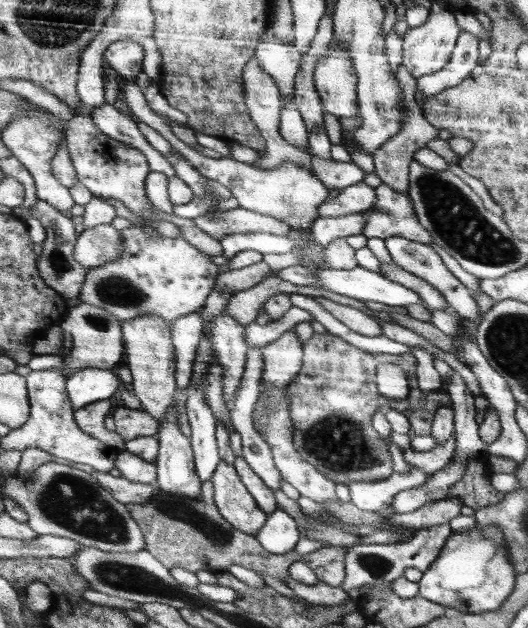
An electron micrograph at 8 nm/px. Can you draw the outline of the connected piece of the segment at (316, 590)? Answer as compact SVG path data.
M289 575L286 577L286 584L295 595L317 606L345 604L347 600L351 599L346 590L341 589L341 586L333 587L320 581L313 585L307 585L299 583Z

